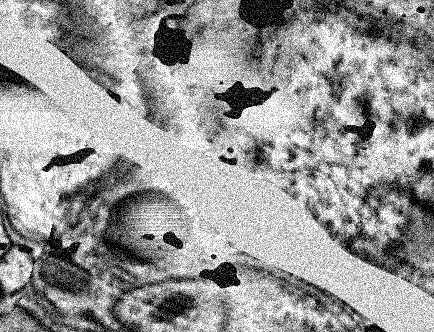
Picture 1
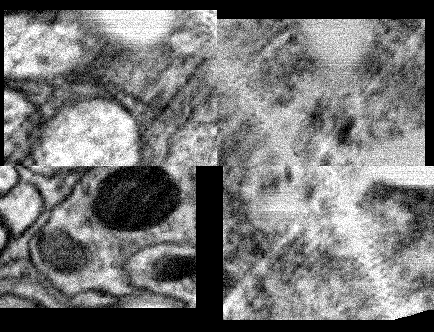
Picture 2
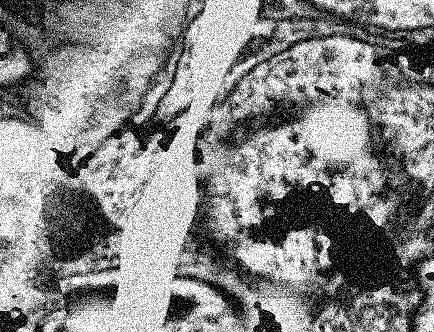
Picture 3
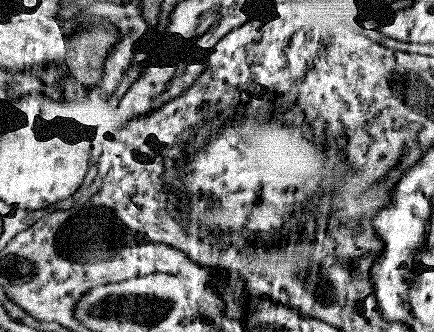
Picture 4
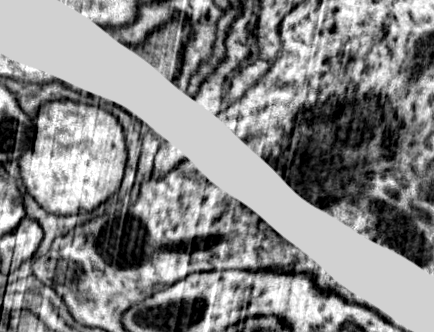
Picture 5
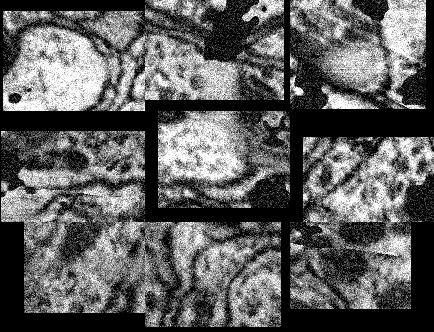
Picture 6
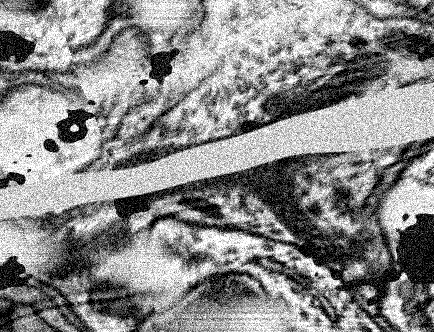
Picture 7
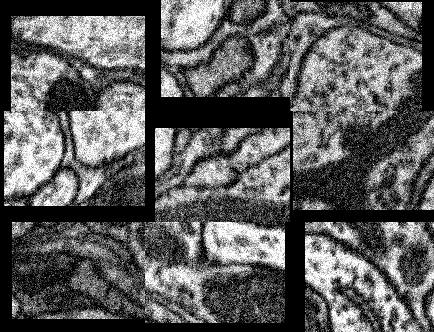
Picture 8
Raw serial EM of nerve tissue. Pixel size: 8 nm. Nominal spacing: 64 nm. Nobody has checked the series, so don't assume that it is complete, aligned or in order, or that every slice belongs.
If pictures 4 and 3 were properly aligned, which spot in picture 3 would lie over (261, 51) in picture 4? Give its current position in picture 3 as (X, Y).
(297, 83)

